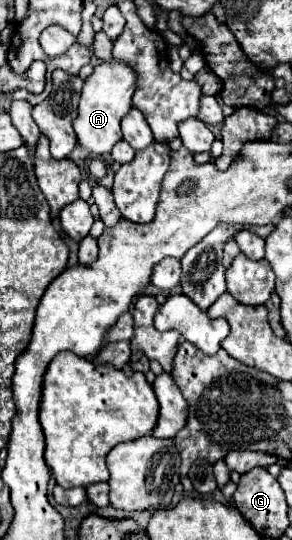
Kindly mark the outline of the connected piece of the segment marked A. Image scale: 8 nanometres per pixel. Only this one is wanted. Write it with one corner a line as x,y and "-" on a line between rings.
109,60
95,66
93,74
85,80
77,118
75,118
75,132
79,138
79,144
91,154
91,156
103,156
109,154
111,148
123,138
121,136
121,118
131,110
131,98
137,88
137,74
135,70
123,62
123,60

